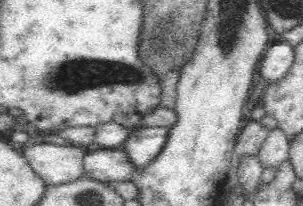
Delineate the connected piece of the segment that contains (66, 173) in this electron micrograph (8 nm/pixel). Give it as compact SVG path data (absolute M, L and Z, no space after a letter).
M40 142L28 146L22 153L46 184L57 185L85 174L87 152L88 149L77 145L66 147Z

